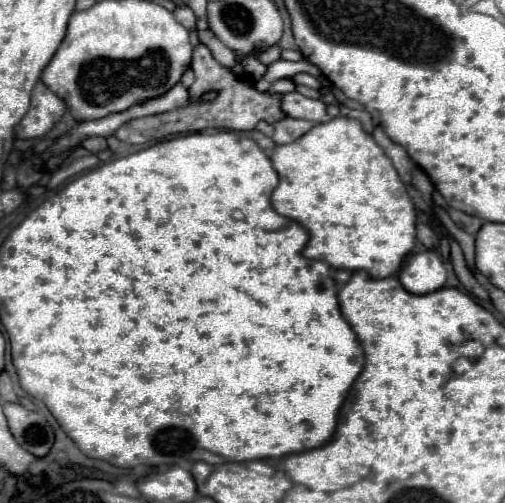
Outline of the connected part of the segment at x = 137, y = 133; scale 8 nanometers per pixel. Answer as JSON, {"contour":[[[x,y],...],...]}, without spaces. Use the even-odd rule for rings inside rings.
{"contour":[[[203,45],[193,49],[193,61],[191,69],[195,71],[195,83],[189,87],[189,99],[191,103],[187,107],[179,107],[175,111],[151,115],[151,117],[141,117],[125,123],[123,127],[117,129],[115,137],[125,143],[135,143],[143,145],[153,139],[163,139],[169,135],[179,135],[179,133],[199,133],[203,129],[231,129],[231,131],[251,131],[259,121],[267,123],[277,123],[281,121],[283,109],[281,109],[281,93],[263,93],[257,91],[251,81],[241,81],[235,77],[235,73],[229,67],[223,67],[217,63],[211,55],[211,51]],[[215,91],[217,97],[213,101],[203,101],[203,95]]]}

